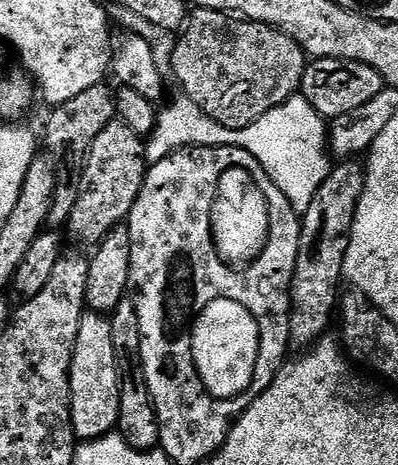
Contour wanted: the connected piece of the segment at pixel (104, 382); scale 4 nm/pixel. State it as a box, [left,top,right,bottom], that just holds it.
[69,310,123,441]

